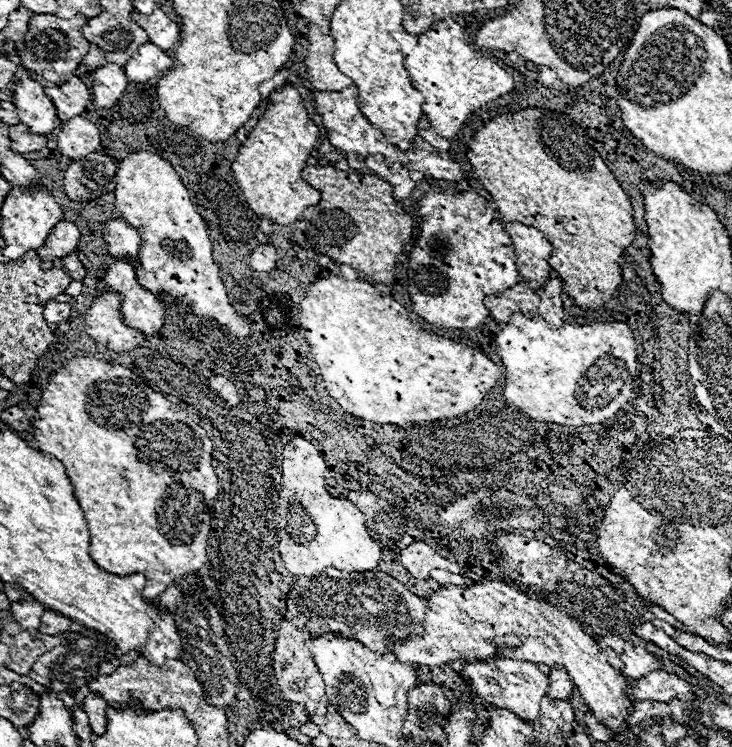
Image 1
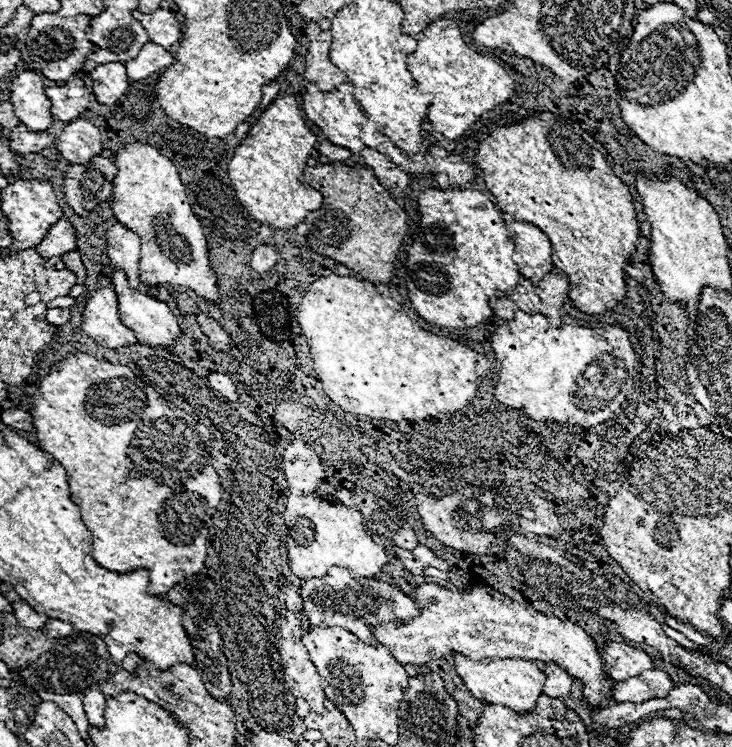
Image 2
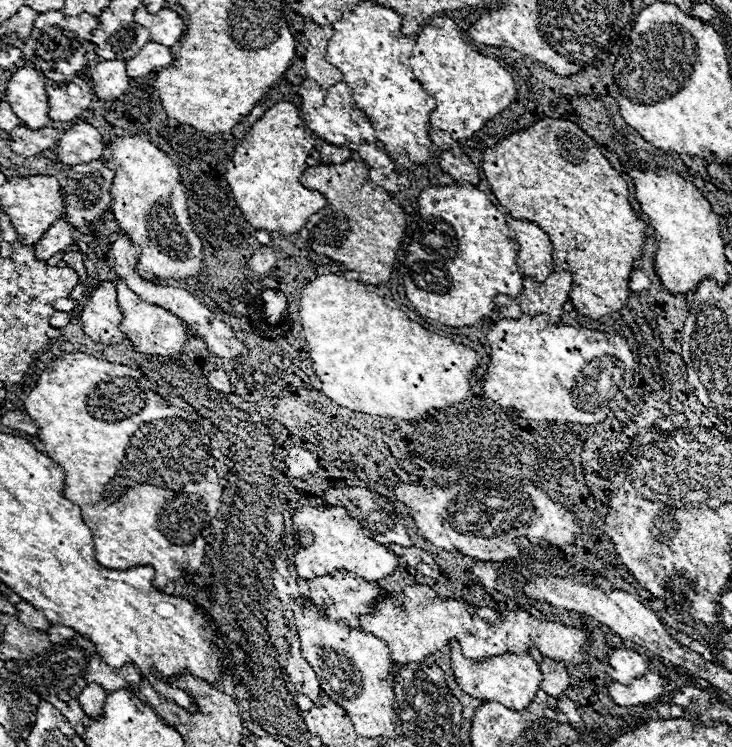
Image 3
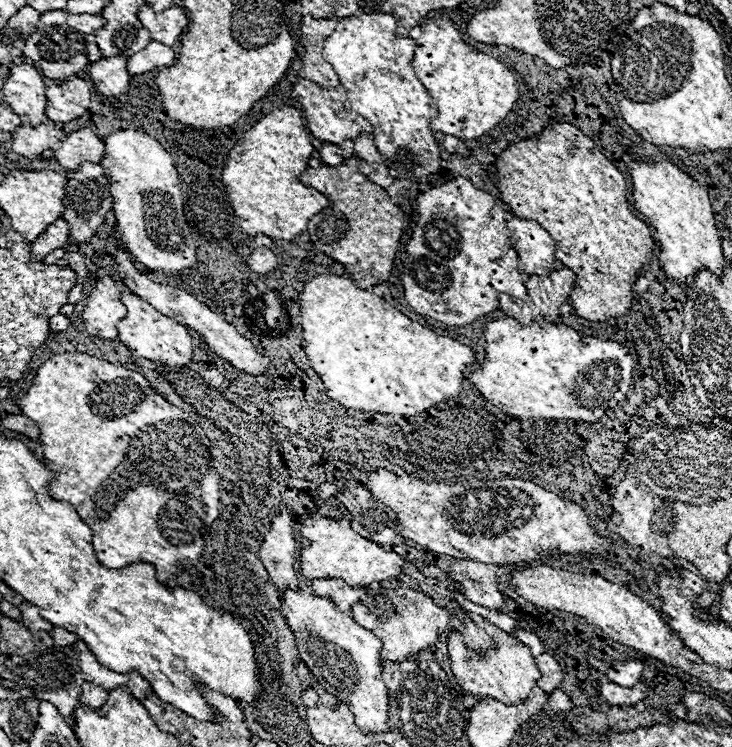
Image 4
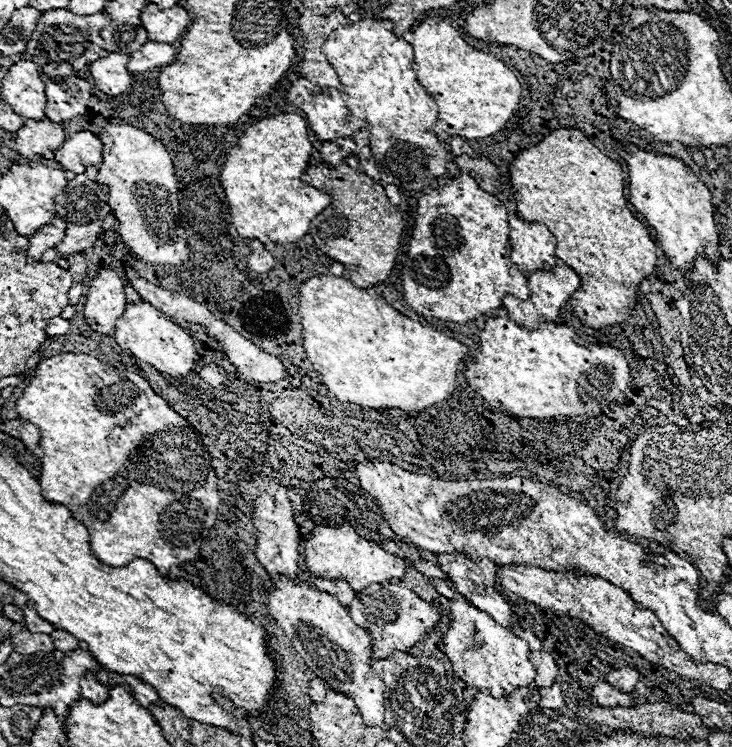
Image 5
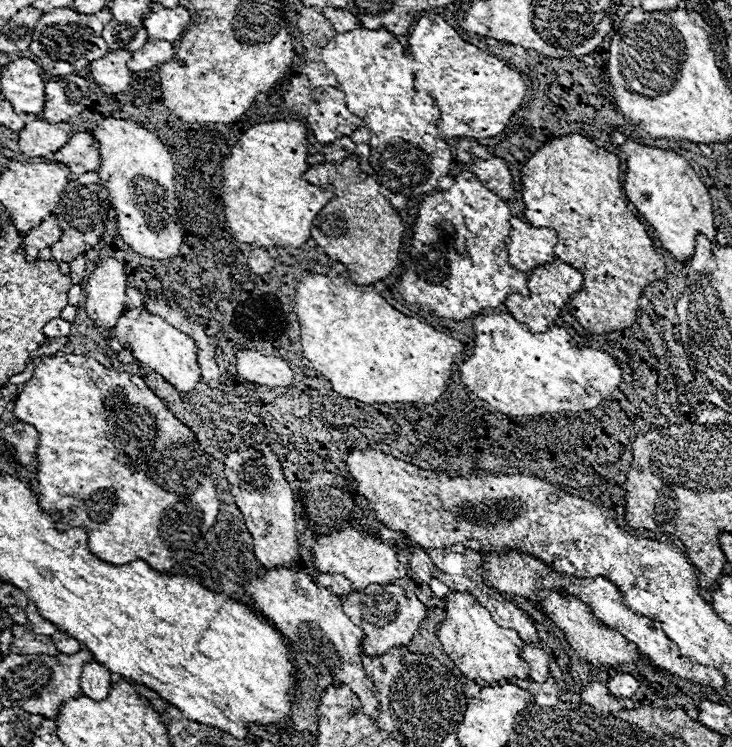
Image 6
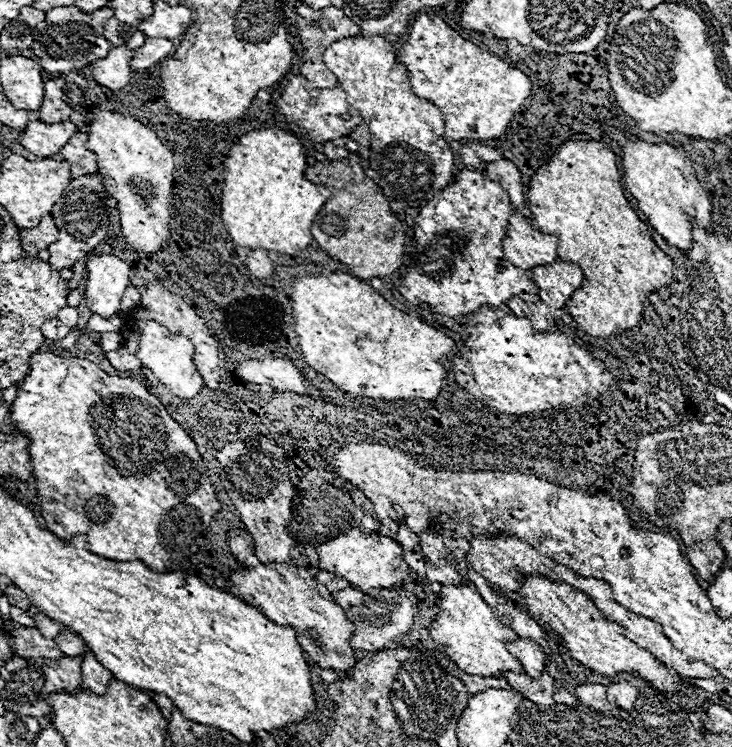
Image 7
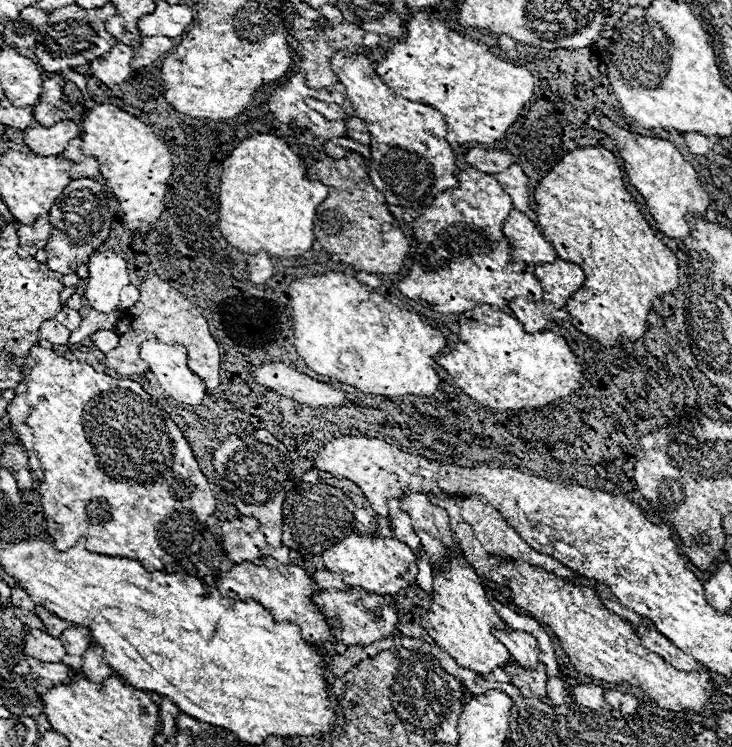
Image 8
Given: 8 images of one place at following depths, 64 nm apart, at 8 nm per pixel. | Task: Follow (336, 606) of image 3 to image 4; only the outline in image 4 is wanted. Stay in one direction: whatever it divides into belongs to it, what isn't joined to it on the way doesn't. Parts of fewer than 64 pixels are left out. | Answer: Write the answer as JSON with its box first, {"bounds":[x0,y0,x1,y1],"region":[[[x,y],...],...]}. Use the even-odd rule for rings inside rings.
{"bounds":[310,578,368,614],"region":[[[342,578],[310,580],[310,590],[320,598],[332,598],[334,606],[342,606],[346,614],[352,614],[354,602],[362,602],[362,598],[368,596],[368,586],[350,587]]]}

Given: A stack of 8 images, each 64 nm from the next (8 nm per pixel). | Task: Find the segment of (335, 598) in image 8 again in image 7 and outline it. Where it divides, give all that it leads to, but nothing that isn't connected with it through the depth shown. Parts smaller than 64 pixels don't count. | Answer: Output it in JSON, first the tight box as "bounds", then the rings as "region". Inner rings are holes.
{"bounds":[332,588,418,652],"region":[[[348,588],[348,590],[340,590],[340,592],[332,592],[332,596],[336,598],[336,602],[342,606],[342,610],[346,612],[346,616],[352,620],[352,624],[356,626],[356,634],[350,640],[352,646],[356,650],[362,652],[382,652],[390,642],[398,642],[402,640],[414,624],[414,618],[418,616],[418,604],[416,604],[416,596],[410,594],[408,590],[402,588],[392,588],[392,590],[378,590],[378,600],[356,590],[356,588]]]}

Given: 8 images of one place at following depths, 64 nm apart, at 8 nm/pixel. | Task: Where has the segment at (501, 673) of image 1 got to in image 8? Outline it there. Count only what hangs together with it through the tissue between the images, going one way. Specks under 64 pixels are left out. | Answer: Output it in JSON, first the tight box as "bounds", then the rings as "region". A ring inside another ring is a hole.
{"bounds":[422,550,514,674],"region":[[[448,550],[452,560],[448,562],[450,572],[446,576],[434,576],[434,604],[426,616],[422,616],[422,626],[434,638],[434,642],[452,656],[458,666],[468,668],[476,674],[490,674],[494,668],[504,668],[514,664],[510,652],[494,638],[494,630],[500,630],[500,616],[490,606],[484,588],[472,566]]]}

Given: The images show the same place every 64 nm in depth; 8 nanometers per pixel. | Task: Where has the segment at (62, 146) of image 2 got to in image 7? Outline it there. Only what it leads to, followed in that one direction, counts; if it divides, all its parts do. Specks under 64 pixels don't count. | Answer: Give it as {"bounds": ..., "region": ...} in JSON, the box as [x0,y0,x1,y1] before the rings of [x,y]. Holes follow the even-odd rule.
{"bounds":[58,132,98,178],"region":[[[76,132],[70,138],[70,142],[58,152],[58,158],[70,162],[70,166],[72,166],[70,176],[72,178],[78,178],[78,176],[84,176],[84,174],[96,174],[98,172],[96,154],[86,150],[86,142],[88,142],[88,136],[82,134],[82,132]]]}

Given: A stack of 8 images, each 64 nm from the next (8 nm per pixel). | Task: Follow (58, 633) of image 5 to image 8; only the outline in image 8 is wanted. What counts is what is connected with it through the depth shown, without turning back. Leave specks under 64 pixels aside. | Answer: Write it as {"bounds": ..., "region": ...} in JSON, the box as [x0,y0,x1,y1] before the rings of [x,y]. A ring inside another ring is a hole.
{"bounds":[60,626,90,656],"region":[[[76,626],[64,630],[64,634],[60,634],[60,642],[64,644],[64,650],[70,656],[82,656],[90,648],[88,632],[84,632],[82,628],[76,628]]]}

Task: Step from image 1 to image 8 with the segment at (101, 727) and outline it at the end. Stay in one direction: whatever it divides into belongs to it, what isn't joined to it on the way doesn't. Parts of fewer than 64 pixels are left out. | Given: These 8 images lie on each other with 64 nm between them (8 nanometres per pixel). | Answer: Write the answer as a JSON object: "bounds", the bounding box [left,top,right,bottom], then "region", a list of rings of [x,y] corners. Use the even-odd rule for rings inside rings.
{"bounds":[80,646,114,686],"region":[[[90,646],[90,648],[86,650],[86,654],[82,654],[82,660],[84,660],[84,662],[82,662],[80,672],[82,672],[90,682],[96,682],[98,686],[102,686],[102,682],[104,682],[108,676],[114,674],[112,668],[104,664],[104,660],[102,660],[102,648],[98,648],[98,646]]]}

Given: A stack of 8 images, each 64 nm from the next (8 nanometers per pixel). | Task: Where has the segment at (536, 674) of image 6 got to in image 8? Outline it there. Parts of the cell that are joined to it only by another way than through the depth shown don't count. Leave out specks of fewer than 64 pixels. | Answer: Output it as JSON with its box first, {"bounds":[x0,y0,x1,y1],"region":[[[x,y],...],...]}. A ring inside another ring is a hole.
{"bounds":[496,626,540,670],"region":[[[506,626],[504,630],[508,632],[496,632],[496,638],[506,646],[506,650],[514,656],[514,660],[526,668],[526,670],[536,670],[540,660],[538,660],[538,642],[534,636],[524,634],[524,632],[516,632],[510,626]]]}

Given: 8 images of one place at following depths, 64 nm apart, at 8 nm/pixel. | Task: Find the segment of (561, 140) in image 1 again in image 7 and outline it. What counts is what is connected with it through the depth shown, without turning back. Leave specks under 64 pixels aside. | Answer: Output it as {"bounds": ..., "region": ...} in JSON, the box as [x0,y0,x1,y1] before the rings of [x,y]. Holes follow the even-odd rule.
{"bounds":[528,140,674,338],"region":[[[566,140],[528,182],[528,208],[532,210],[532,224],[558,238],[558,258],[576,262],[576,266],[584,270],[584,286],[572,294],[566,302],[566,310],[586,334],[596,338],[610,338],[636,328],[648,294],[674,280],[672,260],[656,246],[648,226],[630,208],[620,180],[618,156],[604,144],[592,140]]]}

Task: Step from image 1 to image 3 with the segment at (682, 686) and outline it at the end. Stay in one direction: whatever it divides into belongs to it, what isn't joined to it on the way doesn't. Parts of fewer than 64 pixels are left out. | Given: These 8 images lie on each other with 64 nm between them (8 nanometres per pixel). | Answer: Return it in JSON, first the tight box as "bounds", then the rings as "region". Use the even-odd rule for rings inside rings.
{"bounds":[606,674,666,706],"region":[[[642,674],[640,678],[632,680],[628,686],[626,684],[612,684],[606,688],[606,694],[610,700],[618,706],[636,706],[636,704],[648,704],[656,696],[664,692],[666,680],[660,674]]]}

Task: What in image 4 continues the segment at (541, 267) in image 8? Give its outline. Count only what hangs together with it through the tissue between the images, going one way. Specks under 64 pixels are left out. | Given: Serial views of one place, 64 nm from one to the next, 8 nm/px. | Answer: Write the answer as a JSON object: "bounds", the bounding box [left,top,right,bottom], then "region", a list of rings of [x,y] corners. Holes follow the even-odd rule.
{"bounds":[526,266,576,315],"region":[[[558,266],[558,268],[560,270],[554,270],[544,278],[532,274],[526,280],[526,288],[530,294],[536,294],[548,306],[556,306],[556,308],[561,306],[560,313],[564,315],[573,311],[572,306],[566,300],[576,284],[576,276],[572,270],[568,270],[564,266]]]}

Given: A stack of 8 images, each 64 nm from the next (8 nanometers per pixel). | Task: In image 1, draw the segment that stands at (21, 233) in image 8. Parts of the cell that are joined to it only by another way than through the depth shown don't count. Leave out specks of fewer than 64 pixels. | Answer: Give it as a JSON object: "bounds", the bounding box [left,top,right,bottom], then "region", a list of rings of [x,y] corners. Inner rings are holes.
{"bounds":[36,222,80,262],"region":[[[58,222],[56,228],[52,230],[52,234],[48,236],[48,242],[36,252],[42,262],[52,262],[56,258],[64,258],[68,256],[70,252],[76,252],[78,248],[78,242],[80,242],[80,230],[76,224],[72,222]]]}

